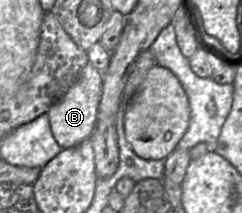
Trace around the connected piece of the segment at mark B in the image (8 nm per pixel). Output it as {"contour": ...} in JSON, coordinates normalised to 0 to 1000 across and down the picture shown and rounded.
{"contour":[[[364,296],[306,394],[202,507],[194,535],[211,620],[260,700],[322,681],[384,629],[421,432],[421,366],[421,338]]]}

